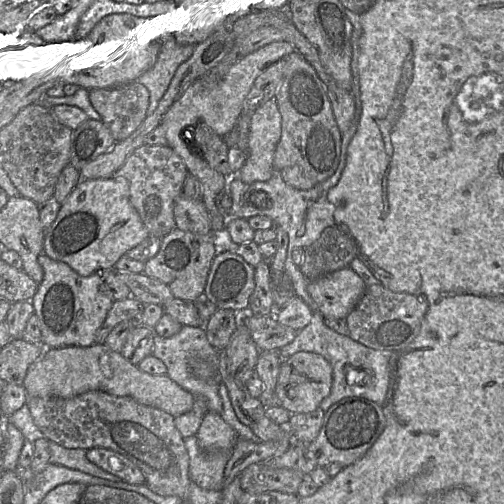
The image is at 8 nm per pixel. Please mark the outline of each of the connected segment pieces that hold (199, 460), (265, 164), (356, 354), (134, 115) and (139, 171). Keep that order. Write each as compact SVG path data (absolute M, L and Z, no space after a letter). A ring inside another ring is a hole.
M196 435L185 438L185 446L190 458L191 481L203 489L224 489L224 471L234 446L226 453L206 453L200 449Z
M275 97L261 104L252 114L247 139L247 159L237 178L248 184L268 181L273 159L281 138L282 117Z
M293 253L290 258L286 258L284 266L294 282L298 297L311 308L313 317L311 322L298 333L291 343L280 348L282 358L285 360L297 352L305 351L318 353L330 362L333 368L332 389L330 394L320 404L320 408L325 412L333 404L347 397L362 397L382 405L385 402L388 391L390 381L389 360L393 352L367 347L349 336L342 335L329 328L325 324L324 315L318 311L306 290L311 280L304 276L299 264L295 264ZM349 368L354 369L356 381L354 381L353 375L348 374Z
M133 78L105 87L93 87L89 100L116 141L129 137L147 116L149 90Z
M144 144L138 147L118 169L113 176L121 176L128 180L130 186L130 201L139 213L141 220L148 229L150 236L163 239L176 228L174 208L176 199L182 194L188 171L183 160L167 144Z

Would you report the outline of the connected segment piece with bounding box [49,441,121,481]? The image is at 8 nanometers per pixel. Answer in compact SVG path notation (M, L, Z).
M52 441L49 443L49 448L50 464L61 465L70 469L79 470L92 476L110 481L121 481L116 476L89 461L86 456L86 449L65 448Z

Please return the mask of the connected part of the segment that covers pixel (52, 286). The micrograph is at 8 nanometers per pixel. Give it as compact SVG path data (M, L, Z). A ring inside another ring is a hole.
M43 252L38 261L44 276L32 303L41 329L42 342L50 347L88 347L96 343L107 314L115 302L100 291L100 275L94 273L81 276L65 262L53 260Z

